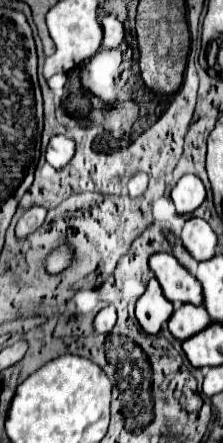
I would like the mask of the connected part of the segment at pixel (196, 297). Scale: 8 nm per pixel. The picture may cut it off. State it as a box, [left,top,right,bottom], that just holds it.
[149,253,203,305]

